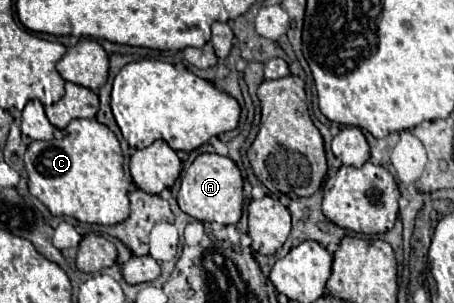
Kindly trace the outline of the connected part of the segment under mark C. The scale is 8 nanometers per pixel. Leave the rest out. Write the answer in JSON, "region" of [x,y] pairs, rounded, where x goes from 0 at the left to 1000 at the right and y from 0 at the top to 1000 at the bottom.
{"region":[[[181,389],[159,396],[145,422],[137,422],[137,429],[123,422],[115,462],[106,462],[106,469],[70,469],[70,475],[62,482],[62,495],[57,495],[57,508],[53,508],[53,541],[57,541],[57,568],[62,568],[66,640],[79,647],[119,713],[159,713],[159,719],[167,719],[167,726],[176,726],[176,733],[194,733],[194,739],[264,739],[264,733],[273,733],[273,726],[282,719],[282,706],[286,706],[286,673],[282,673],[282,614],[286,614],[286,607],[278,601],[273,554],[269,554],[264,469],[260,469],[256,442],[251,442],[238,416],[220,409],[220,403],[207,396],[207,389],[198,389],[198,396],[181,396]]]}

